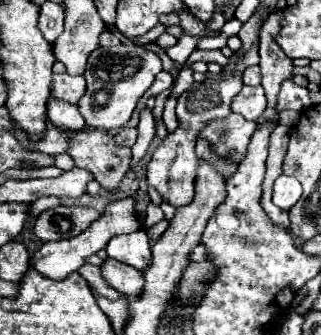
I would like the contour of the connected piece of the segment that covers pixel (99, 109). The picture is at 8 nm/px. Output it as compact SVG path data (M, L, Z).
M124 42L122 46L96 48L88 56L88 64L84 72L86 92L76 104L86 124L96 130L110 130L110 128L124 126L130 120L138 100L152 86L160 70L162 70L160 58L154 52L146 50L144 46Z

